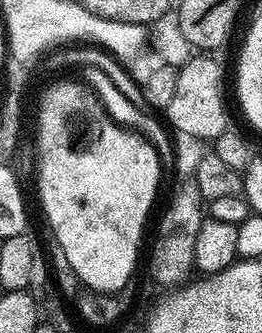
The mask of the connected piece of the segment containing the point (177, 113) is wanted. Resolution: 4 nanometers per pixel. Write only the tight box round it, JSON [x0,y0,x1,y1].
[166,56,229,140]

